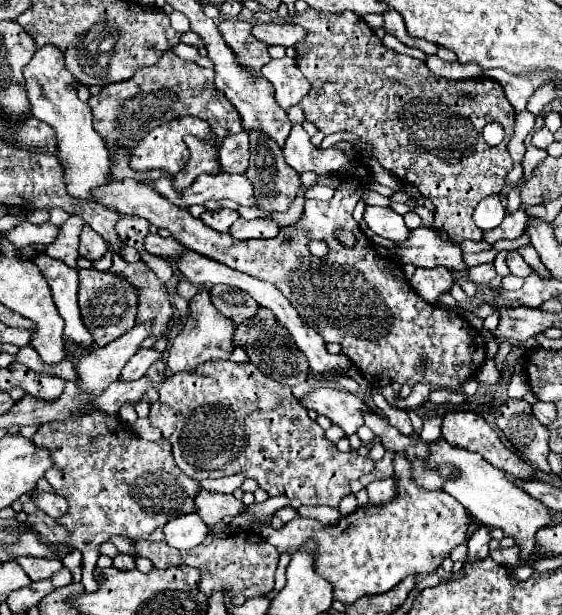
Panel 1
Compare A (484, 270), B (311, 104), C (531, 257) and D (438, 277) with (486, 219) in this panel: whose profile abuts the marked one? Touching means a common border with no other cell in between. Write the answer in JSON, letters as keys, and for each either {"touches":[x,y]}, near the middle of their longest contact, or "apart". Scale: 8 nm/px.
{"A":"apart","B":{"touches":[474,210]},"C":"apart","D":"apart"}

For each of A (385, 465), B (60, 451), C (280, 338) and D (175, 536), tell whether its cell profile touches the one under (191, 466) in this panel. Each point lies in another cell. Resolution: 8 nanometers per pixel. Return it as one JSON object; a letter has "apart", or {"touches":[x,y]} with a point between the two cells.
{"A":{"touches":[369,472]},"B":{"touches":[177,464]},"C":{"touches":[267,375]},"D":"apart"}

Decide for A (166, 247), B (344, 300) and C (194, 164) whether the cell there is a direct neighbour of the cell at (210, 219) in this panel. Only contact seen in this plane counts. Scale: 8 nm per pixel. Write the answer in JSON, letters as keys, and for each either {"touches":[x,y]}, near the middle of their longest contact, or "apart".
{"A":"apart","B":{"touches":[212,228]},"C":"apart"}

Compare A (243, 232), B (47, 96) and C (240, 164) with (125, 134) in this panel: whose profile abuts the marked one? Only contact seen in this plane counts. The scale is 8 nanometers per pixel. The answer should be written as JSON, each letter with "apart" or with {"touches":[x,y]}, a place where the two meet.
{"A":"apart","B":{"touches":[94,126]},"C":{"touches":[231,134]}}

